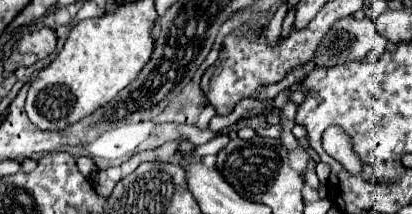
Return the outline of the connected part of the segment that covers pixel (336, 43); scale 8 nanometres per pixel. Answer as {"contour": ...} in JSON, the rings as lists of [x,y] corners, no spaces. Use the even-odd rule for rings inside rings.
{"contour":[[[345,16],[343,20],[337,20],[329,30],[327,30],[327,36],[323,40],[323,44],[319,46],[319,52],[315,54],[315,60],[311,60],[311,64],[305,64],[305,66],[299,66],[299,68],[293,68],[291,72],[287,72],[287,76],[273,84],[273,86],[267,86],[267,88],[261,88],[259,92],[255,92],[255,96],[251,96],[253,100],[259,100],[259,102],[265,102],[265,100],[273,100],[281,90],[287,90],[291,88],[293,84],[297,84],[299,80],[303,80],[311,70],[315,68],[323,68],[323,66],[337,66],[337,64],[345,64],[345,62],[351,62],[351,60],[361,60],[361,58],[379,58],[383,52],[385,52],[385,46],[387,46],[387,40],[383,36],[379,36],[379,32],[375,32],[375,24],[369,20],[369,18],[353,18],[353,16]]]}

